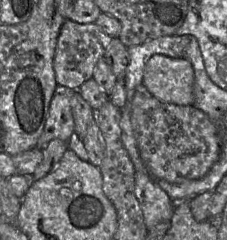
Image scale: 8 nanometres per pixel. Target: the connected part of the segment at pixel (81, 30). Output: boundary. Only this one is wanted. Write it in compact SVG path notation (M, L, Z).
M66 20L61 26L57 41L54 69L59 88L76 91L87 80L93 78L98 61L113 37L106 34L96 23L80 24Z

